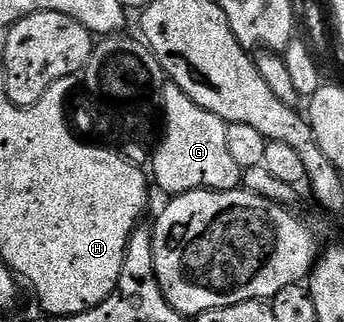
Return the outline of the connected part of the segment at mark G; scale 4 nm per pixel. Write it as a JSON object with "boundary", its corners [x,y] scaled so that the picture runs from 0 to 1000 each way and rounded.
{"boundary":[[[503,255],[474,258],[465,276],[465,348],[468,335],[483,357],[483,413],[471,422],[471,450],[442,472],[442,559],[453,584],[459,568],[462,590],[503,615],[584,584],[648,596],[706,568],[706,525],[686,516],[663,466],[657,376],[570,329],[570,317],[558,317],[558,304],[547,304],[547,292]]]}

